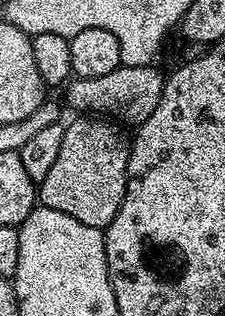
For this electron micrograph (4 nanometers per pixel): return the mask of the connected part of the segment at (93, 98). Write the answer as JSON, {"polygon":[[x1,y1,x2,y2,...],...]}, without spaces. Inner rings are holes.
{"polygon":[[121,65,113,73,96,78,73,78,65,86,66,101,78,113,90,112,103,115,121,124,130,123,137,127,154,113,158,107,158,101,162,97,165,76,161,74,157,66,126,66]]}

